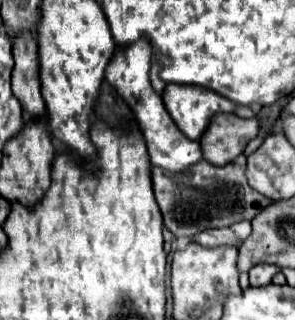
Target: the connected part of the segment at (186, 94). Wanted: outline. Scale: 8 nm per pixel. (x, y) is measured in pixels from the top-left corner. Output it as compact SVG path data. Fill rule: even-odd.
M165 85L163 101L175 125L189 139L199 139L207 127L207 121L215 113L233 113L235 109L227 97L219 97L219 93L211 93L211 89L195 85Z

